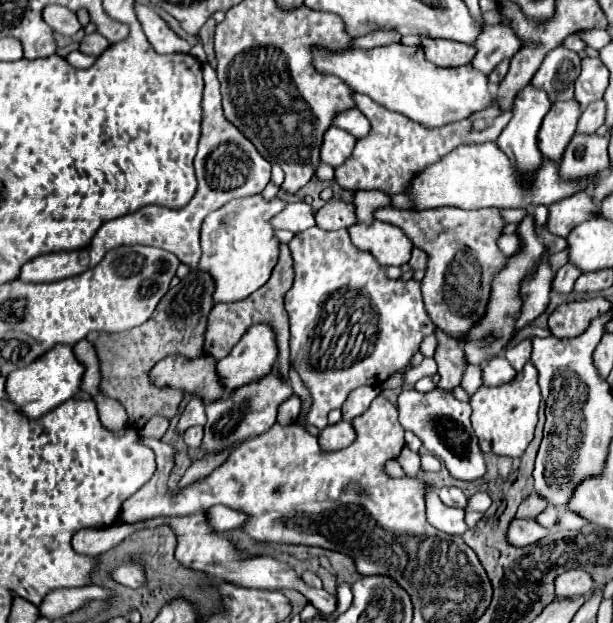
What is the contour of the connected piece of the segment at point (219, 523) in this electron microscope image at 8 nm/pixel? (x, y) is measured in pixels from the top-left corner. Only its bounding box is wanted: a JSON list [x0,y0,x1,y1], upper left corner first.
[208,505,246,533]

